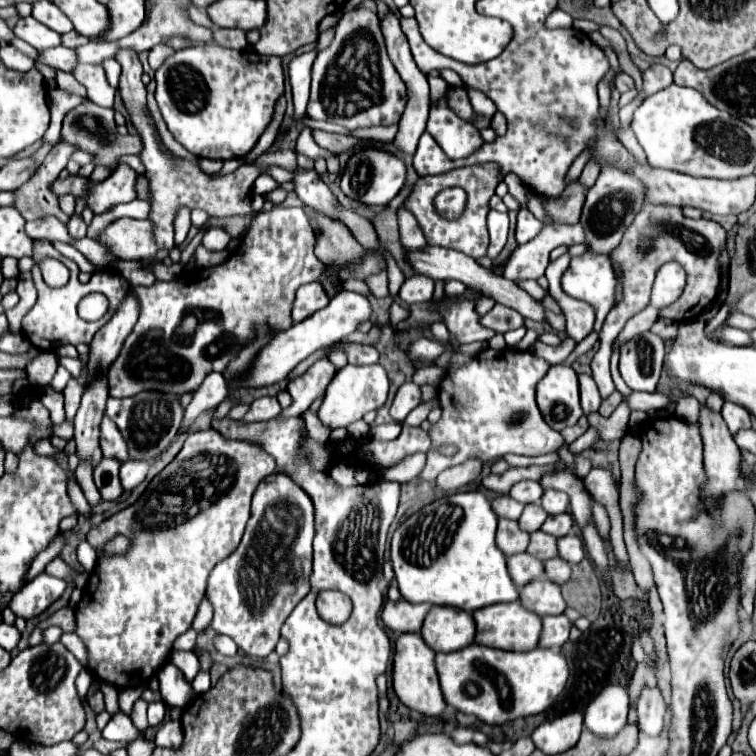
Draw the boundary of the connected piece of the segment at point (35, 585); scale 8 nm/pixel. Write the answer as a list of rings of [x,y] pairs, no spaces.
[[[40,573],[12,597],[8,607],[16,617],[34,619],[40,613],[44,613],[56,599],[60,599],[64,589],[66,581],[52,577],[48,573]]]

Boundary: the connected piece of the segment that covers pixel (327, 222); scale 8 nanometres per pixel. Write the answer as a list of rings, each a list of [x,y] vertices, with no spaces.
[[[324,215],[316,217],[322,231],[316,237],[316,257],[322,263],[340,263],[340,267],[348,267],[348,263],[364,259],[364,247],[354,239],[344,223]]]

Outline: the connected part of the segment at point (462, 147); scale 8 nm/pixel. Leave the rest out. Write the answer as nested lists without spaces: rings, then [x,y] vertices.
[[[440,97],[436,103],[430,105],[430,119],[426,131],[438,141],[438,145],[446,151],[452,159],[462,159],[474,153],[484,141],[478,133],[478,129],[460,119],[450,107],[448,97]]]

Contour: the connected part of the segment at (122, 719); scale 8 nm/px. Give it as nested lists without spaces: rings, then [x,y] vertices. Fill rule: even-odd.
[[[122,711],[112,715],[112,719],[104,727],[102,735],[104,735],[104,739],[110,739],[110,741],[134,741],[134,739],[141,738],[132,719],[128,715],[124,715]]]

